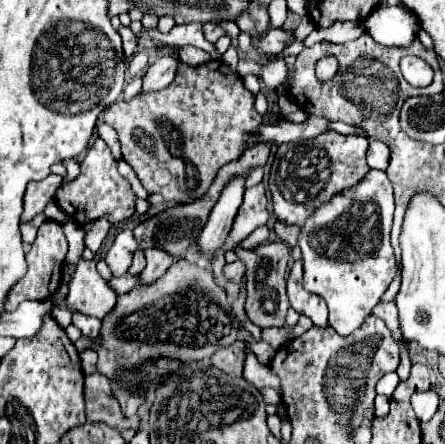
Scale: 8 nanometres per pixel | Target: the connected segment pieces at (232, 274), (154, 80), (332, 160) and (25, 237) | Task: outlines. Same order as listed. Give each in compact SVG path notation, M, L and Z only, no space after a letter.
M234 261L234 263L228 263L224 267L224 275L234 281L234 283L240 283L242 277L244 277L244 263L242 261Z
M172 55L160 57L154 65L148 67L148 71L144 75L144 87L142 87L142 91L154 91L154 89L168 87L174 81L178 63L180 63L178 57L172 57Z
M322 133L302 143L284 143L278 147L270 171L272 213L284 225L302 225L306 217L332 195L356 185L370 167L366 165L368 139L362 135Z
M40 213L40 215L36 215L36 217L34 217L30 223L20 223L22 241L30 245L30 243L36 239L36 231L38 231L38 227L40 227L44 221L46 221L46 217Z

